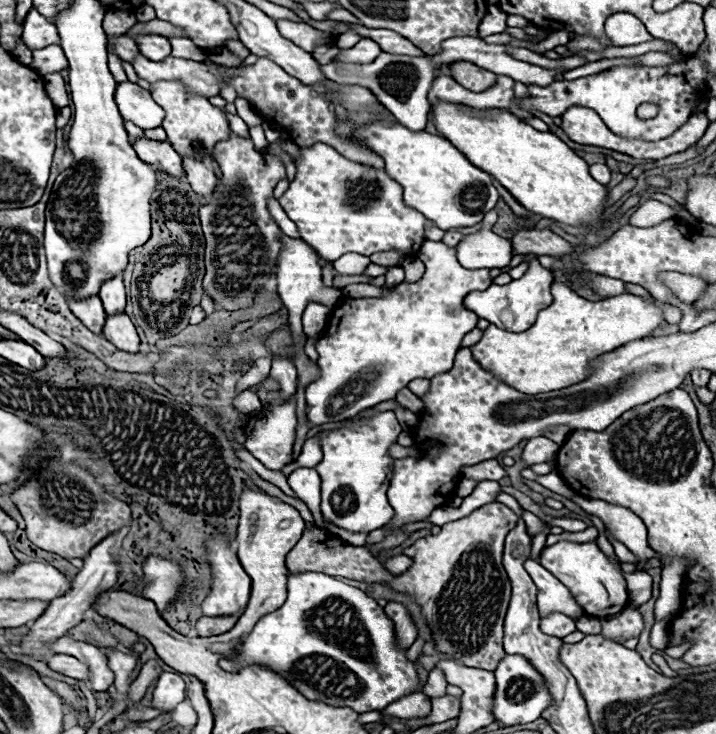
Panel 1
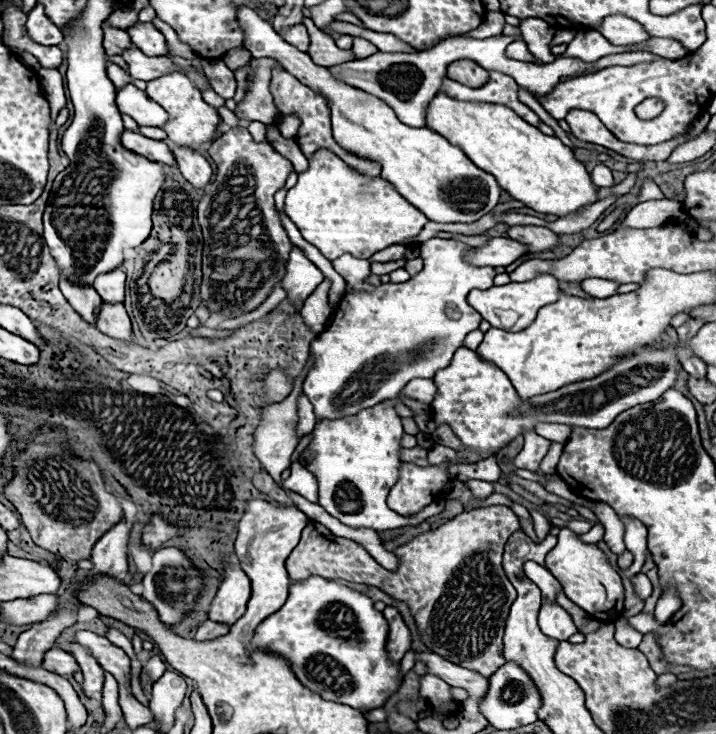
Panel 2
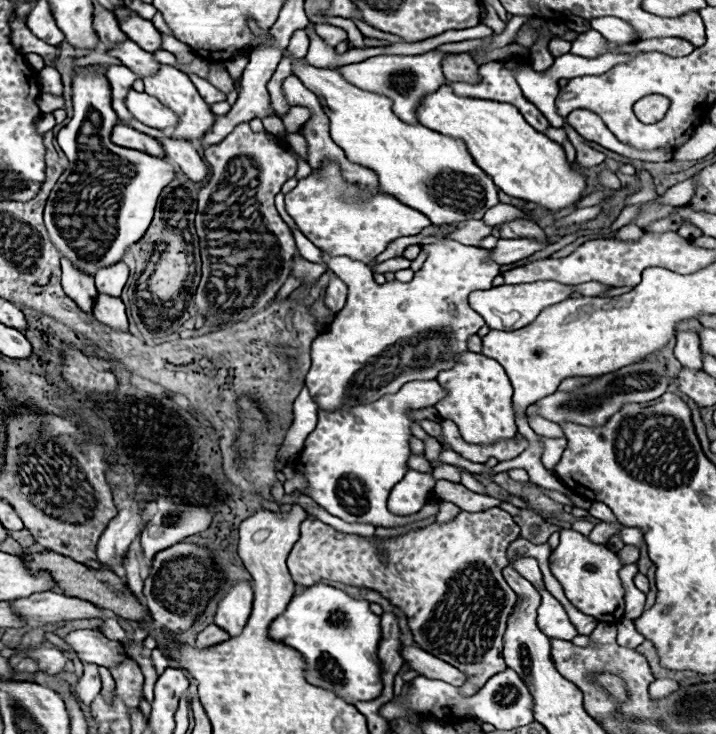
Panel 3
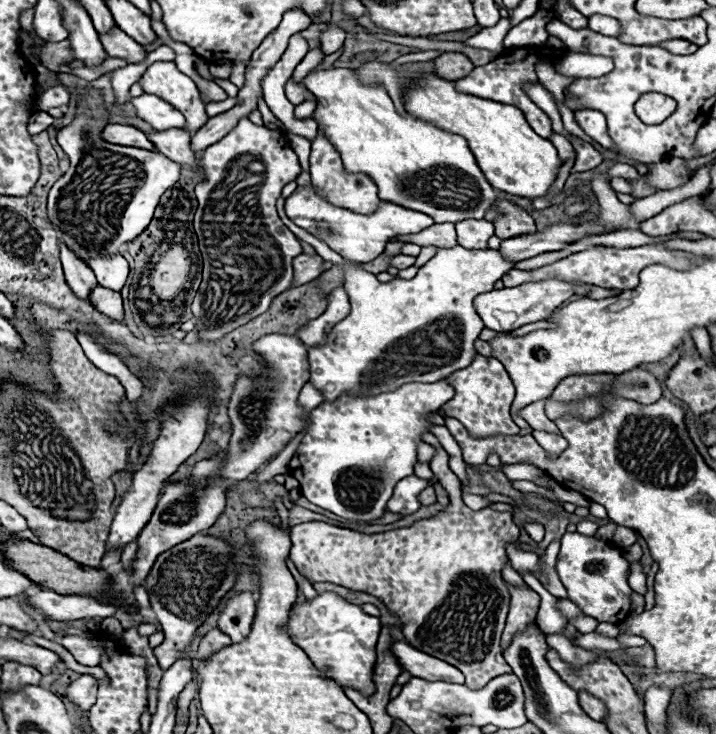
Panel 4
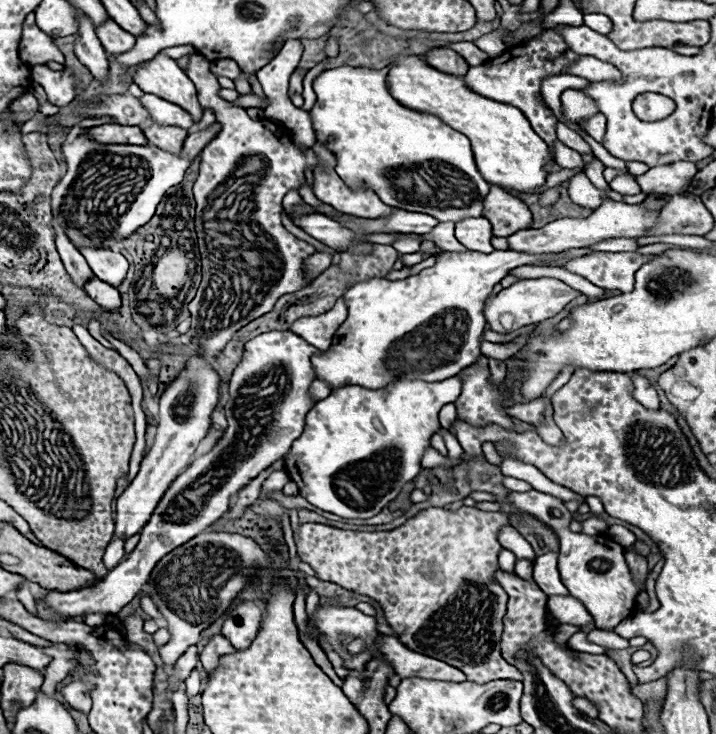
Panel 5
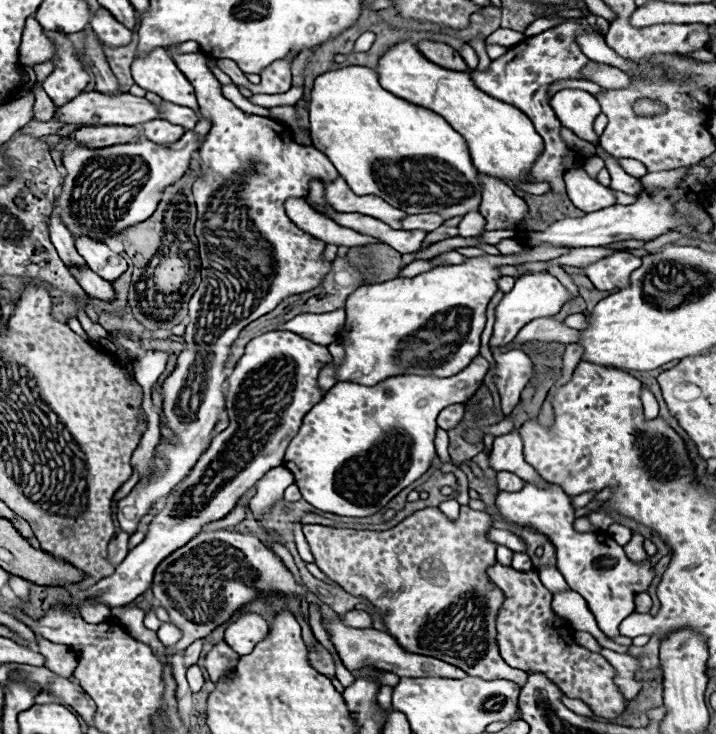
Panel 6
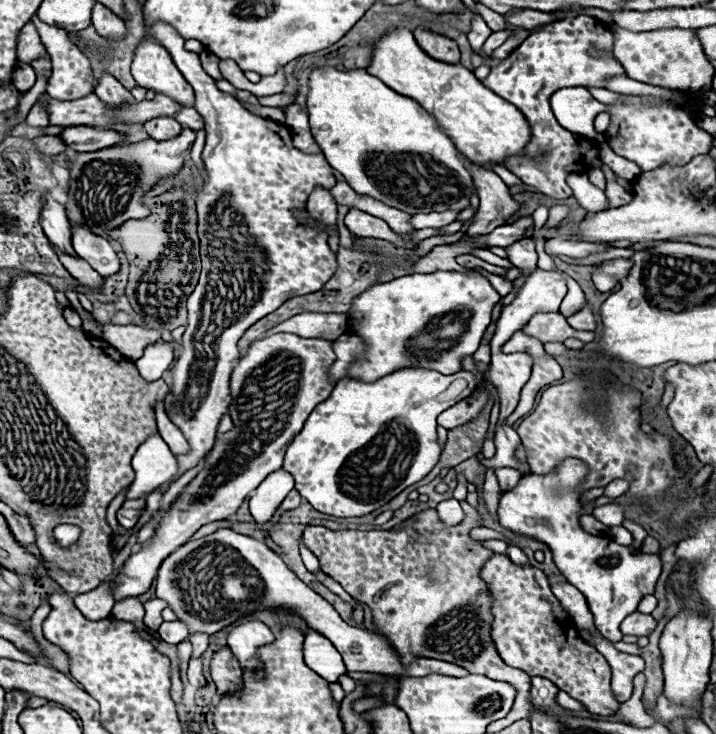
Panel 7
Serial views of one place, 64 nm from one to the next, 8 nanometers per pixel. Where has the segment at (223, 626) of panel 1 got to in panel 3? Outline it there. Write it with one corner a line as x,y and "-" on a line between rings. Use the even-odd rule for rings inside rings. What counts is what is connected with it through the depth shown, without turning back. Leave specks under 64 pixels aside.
210,624
206,630
202,630
202,632
198,634
196,646
200,646
200,648
204,648
204,646
214,646
216,642
226,642
228,638
230,638
230,636
228,636
226,630
218,628
216,624

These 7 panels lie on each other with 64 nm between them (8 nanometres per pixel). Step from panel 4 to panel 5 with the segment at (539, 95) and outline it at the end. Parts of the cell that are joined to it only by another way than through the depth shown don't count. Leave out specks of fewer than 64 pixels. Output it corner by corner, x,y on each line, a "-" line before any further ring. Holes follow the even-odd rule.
558,124
556,130
558,130
558,140
562,144
566,144
568,148
572,148
572,150
576,150
580,154
590,154
592,152
592,148
588,146
588,142
578,132
574,132
572,128
568,128
564,124

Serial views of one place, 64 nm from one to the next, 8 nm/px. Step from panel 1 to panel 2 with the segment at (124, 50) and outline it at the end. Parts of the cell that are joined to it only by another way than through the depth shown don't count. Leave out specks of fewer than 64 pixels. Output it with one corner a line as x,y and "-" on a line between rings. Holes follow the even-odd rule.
104,20
102,24
102,32
104,32
104,50
108,56
114,56
114,54
122,54
126,48
130,48
130,36
126,34
126,30
120,30
120,28
114,28
114,26
108,26
108,20

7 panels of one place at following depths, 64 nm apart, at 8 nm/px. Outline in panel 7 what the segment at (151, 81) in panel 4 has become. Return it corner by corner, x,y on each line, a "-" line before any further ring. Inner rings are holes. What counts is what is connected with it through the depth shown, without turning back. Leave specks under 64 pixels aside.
142,38
136,46
132,58
132,76
142,88
162,92
184,106
194,106
192,86
184,80
180,70
176,70
168,50
154,40

